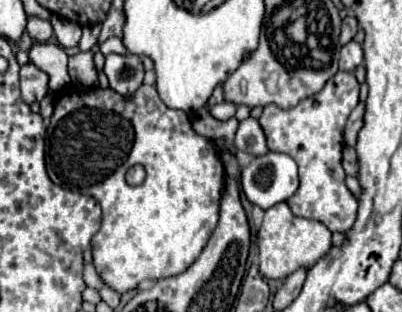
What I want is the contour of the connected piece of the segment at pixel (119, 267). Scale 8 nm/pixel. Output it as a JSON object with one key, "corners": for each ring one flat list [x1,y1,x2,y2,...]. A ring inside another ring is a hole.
{"corners":[[142,84,136,92,132,94,118,94,114,92,112,88,88,88,88,90,82,90,82,88,74,88,74,90,68,90,64,92,56,106,54,106,54,114,50,118,50,124,48,124,48,136,46,136,46,170,48,170,48,176,54,184,62,186,62,188,76,188,80,190,82,194,90,194,94,196,100,206,102,206,102,226,100,230,94,234,92,238,92,254,94,254,94,266,98,270,98,274,102,276,102,280,106,282,106,286,110,286,112,290,116,290,118,294,124,294,126,290,132,290,136,288,142,280,158,280,158,278,168,278,168,276,176,276,176,274,182,274,202,252,202,248,206,246,212,230,216,228,216,222,218,222,218,210,220,210,220,194,222,194,222,188,224,188,224,166,216,154,216,146,212,140,200,136,194,132,192,128,192,114,188,116,188,112,184,110,172,110,168,108,154,86,148,86,148,84],[134,164,142,164,146,168,146,180,140,184,140,186,128,186,126,180,124,180,124,174,134,166]]}

